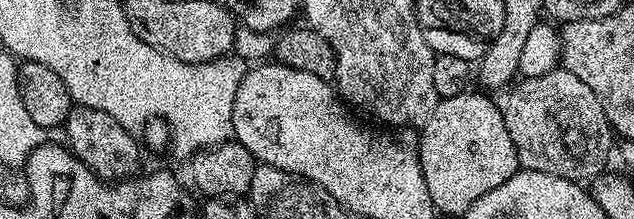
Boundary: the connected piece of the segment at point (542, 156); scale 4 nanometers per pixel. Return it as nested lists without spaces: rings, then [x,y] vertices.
[[[558,66],[547,74],[525,76],[522,81],[521,85],[518,83],[508,93],[510,96],[506,98],[505,104],[503,100],[505,125],[511,134],[511,142],[515,142],[518,165],[530,172],[555,174],[559,178],[578,182],[589,182],[593,177],[602,175],[606,171],[605,163],[609,160],[615,133],[591,86],[587,86],[587,82],[579,82],[579,78],[575,78],[575,74],[571,74],[563,66]]]

